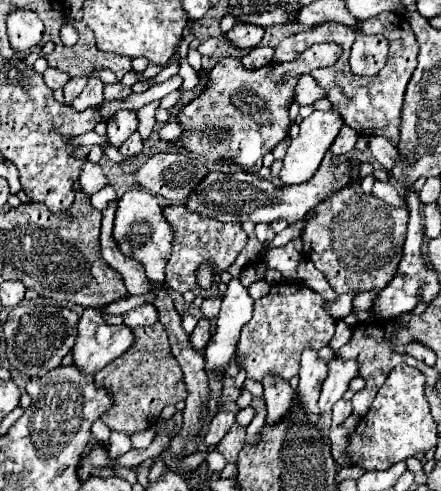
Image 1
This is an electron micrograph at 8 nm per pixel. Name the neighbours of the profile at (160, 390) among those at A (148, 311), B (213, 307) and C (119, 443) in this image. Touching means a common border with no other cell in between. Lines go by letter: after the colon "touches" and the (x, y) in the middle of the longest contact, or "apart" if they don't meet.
A: touches (145, 325)
B: apart
C: touches (120, 431)

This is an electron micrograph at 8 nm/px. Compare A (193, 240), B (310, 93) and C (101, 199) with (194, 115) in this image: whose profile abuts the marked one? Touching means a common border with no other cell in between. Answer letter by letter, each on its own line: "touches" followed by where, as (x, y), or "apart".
A: apart
B: touches (296, 83)
C: apart

